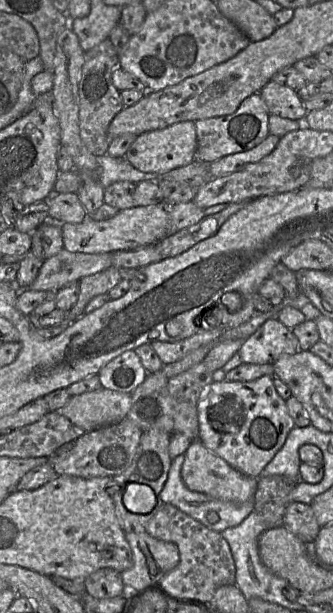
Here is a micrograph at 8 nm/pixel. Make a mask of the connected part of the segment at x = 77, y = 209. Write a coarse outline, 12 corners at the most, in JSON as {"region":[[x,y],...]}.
{"region":[[77,193],[53,194],[49,221],[78,224],[88,218]]}

